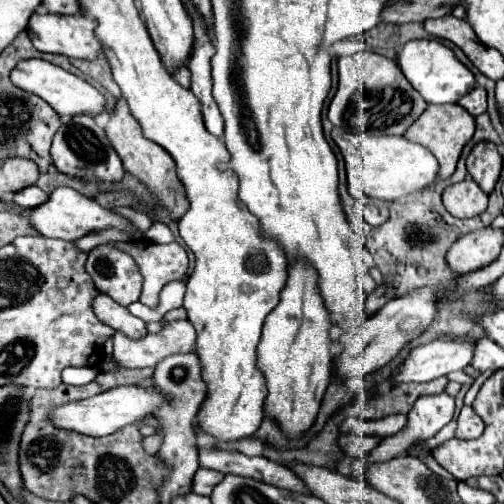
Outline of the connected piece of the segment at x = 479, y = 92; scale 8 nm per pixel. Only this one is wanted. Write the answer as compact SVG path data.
M476 86L472 92L468 92L466 96L462 96L458 100L458 104L462 108L466 108L472 116L478 116L478 114L484 114L486 112L486 90Z

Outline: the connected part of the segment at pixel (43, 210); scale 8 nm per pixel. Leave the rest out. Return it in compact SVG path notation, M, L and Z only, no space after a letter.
M56 188L44 204L40 204L36 208L30 208L30 210L22 210L20 216L24 216L40 236L60 238L60 240L66 240L66 242L82 238L88 232L106 230L106 228L112 228L112 226L116 226L120 230L130 230L130 224L128 224L126 218L112 214L110 210L102 208L96 200L86 198L84 194L76 192L74 188Z

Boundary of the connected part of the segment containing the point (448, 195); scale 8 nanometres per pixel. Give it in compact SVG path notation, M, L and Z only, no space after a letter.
M470 176L448 186L442 194L442 200L446 210L456 218L474 218L488 208L488 194Z

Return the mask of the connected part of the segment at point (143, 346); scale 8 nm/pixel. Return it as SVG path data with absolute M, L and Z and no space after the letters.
M188 320L164 322L158 334L146 334L142 340L130 340L122 332L114 334L114 360L124 368L156 368L164 356L192 352L196 330Z

